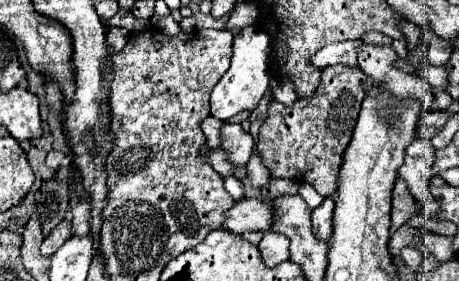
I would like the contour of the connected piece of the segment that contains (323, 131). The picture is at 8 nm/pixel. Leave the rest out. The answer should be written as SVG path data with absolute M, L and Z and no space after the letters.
M336 64L322 68L320 84L310 98L298 98L292 106L280 102L268 104L268 118L260 128L256 150L260 152L272 178L294 178L308 182L320 196L330 196L338 188L338 172L344 150L352 140L360 104L374 80L360 68Z

